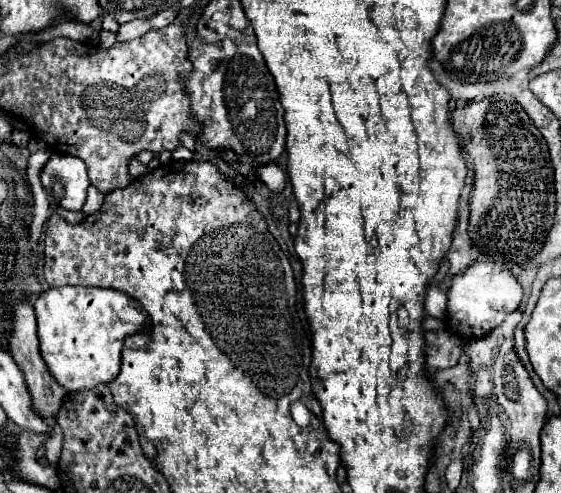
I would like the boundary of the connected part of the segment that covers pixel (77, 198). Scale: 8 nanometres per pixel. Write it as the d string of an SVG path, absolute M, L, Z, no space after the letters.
M54 155L46 161L40 173L40 181L50 197L58 205L70 211L80 211L86 201L88 169L82 159L72 155Z

